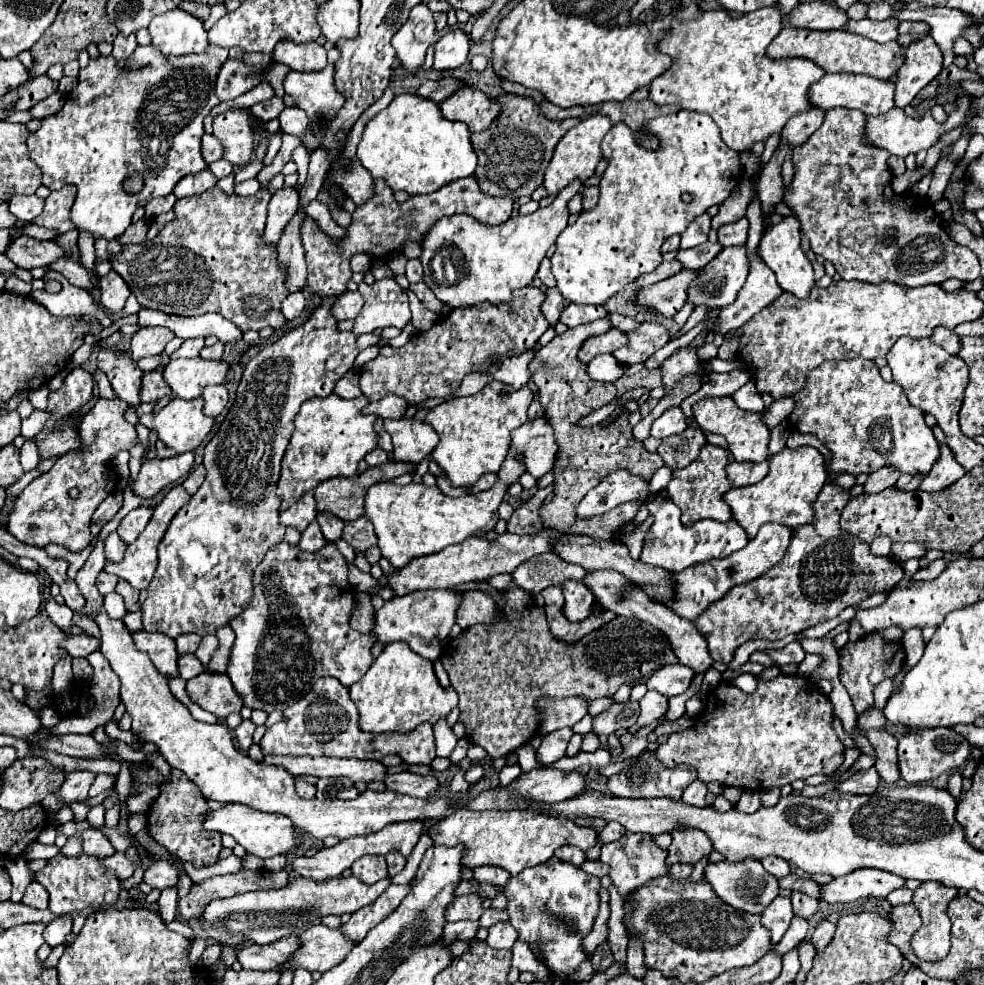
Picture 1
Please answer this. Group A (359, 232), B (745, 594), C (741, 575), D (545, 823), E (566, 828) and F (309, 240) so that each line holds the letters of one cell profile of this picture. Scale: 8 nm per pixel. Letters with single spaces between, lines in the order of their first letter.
A F
B
C
D E

